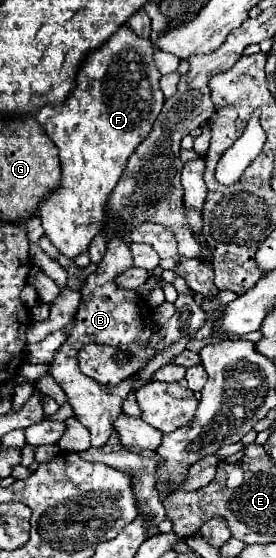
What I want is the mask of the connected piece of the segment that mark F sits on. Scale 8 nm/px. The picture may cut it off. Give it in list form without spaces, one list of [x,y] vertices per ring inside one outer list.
[[[126,24],[120,26],[116,34],[108,38],[108,42],[96,50],[96,54],[88,54],[86,62],[82,62],[76,74],[76,88],[66,98],[64,106],[56,110],[54,106],[44,106],[36,112],[38,124],[44,128],[48,138],[56,144],[62,168],[62,184],[52,194],[52,198],[40,204],[40,220],[44,228],[44,236],[60,250],[62,256],[74,260],[78,254],[86,252],[92,238],[102,232],[106,226],[106,208],[108,208],[108,194],[112,194],[128,156],[134,154],[136,146],[150,134],[162,106],[164,96],[158,86],[160,72],[152,60],[152,42],[146,38],[138,38]]]

